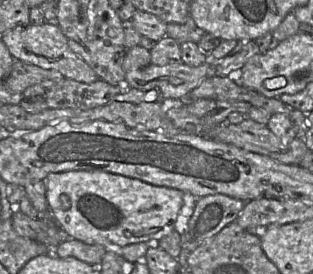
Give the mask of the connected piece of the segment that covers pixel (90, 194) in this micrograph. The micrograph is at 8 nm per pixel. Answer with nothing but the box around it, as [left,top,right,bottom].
[44,171,184,250]

